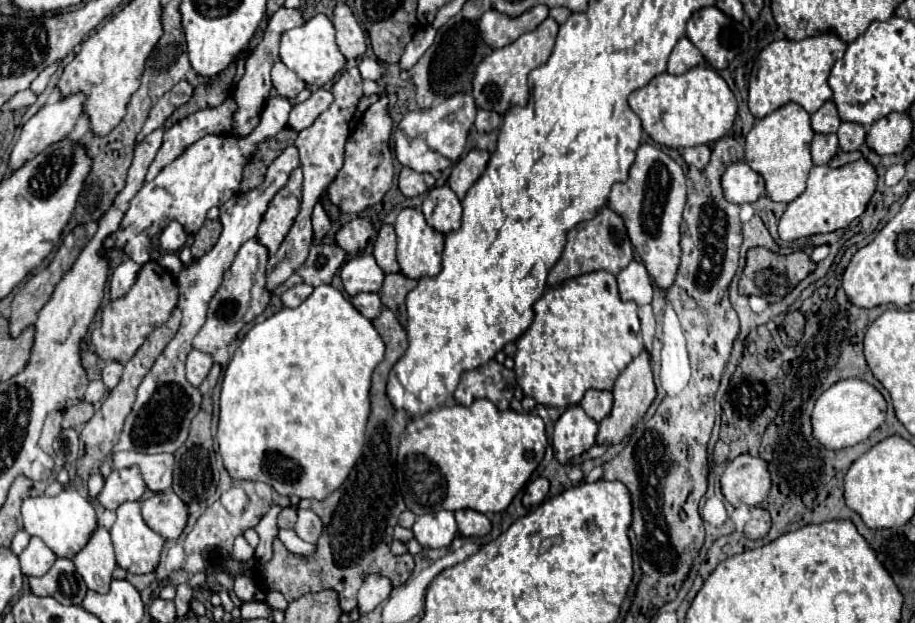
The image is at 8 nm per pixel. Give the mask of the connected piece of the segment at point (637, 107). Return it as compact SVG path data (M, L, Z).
M698 65L684 75L662 73L648 85L632 91L628 97L630 109L640 117L642 129L660 145L684 149L696 145L712 145L722 139L736 119L736 97L712 67Z

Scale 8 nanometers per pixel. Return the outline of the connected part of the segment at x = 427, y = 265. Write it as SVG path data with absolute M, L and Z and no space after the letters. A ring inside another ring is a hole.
M402 209L394 223L396 237L398 237L398 265L402 275L410 279L422 279L422 277L436 277L442 269L442 249L444 249L444 235L434 231L426 221L424 215L416 209Z

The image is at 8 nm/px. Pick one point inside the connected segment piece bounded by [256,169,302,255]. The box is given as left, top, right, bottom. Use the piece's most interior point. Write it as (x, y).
(282, 211)

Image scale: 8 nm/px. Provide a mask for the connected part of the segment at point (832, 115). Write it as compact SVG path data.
M826 101L814 115L812 115L812 129L816 133L836 133L840 127L838 109L832 101Z

